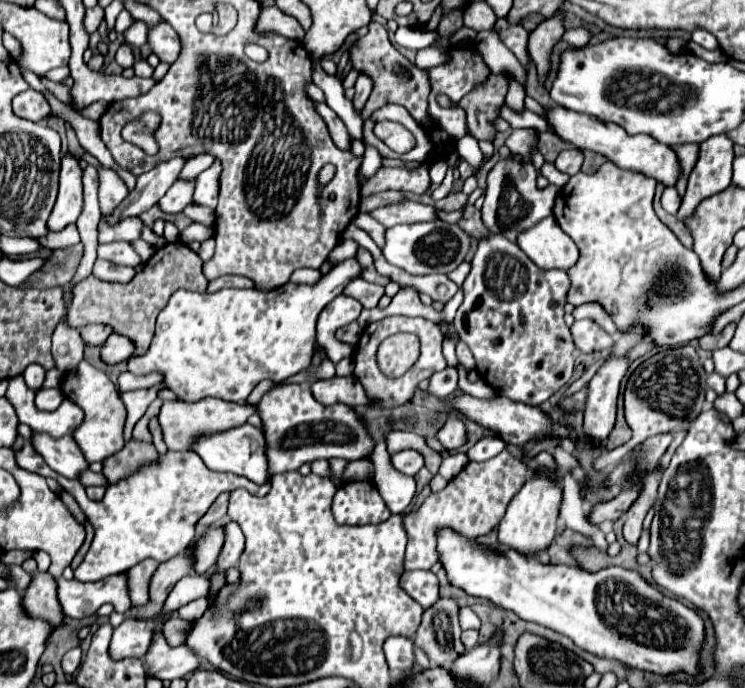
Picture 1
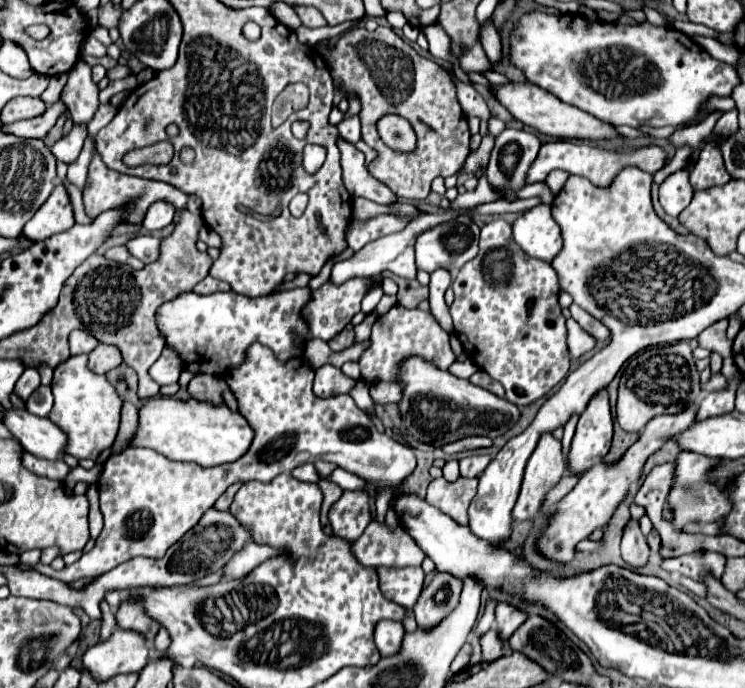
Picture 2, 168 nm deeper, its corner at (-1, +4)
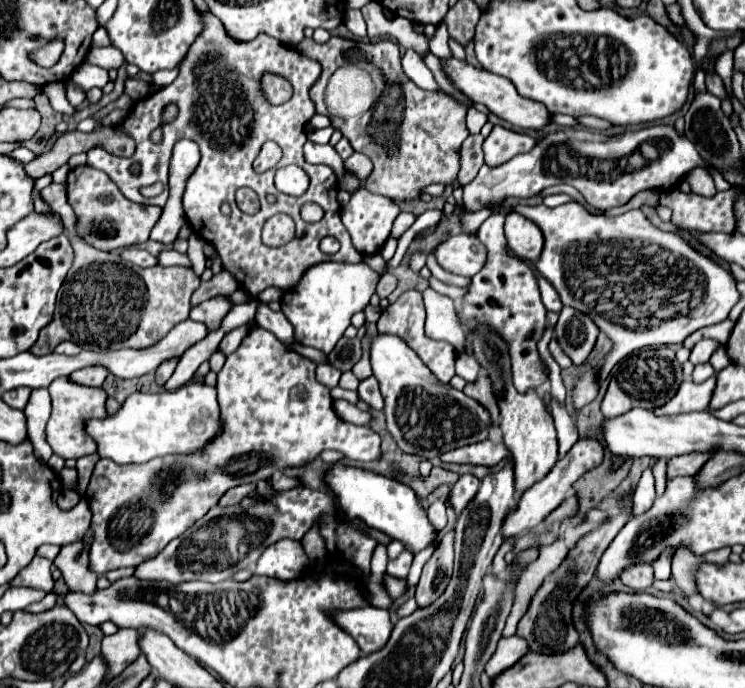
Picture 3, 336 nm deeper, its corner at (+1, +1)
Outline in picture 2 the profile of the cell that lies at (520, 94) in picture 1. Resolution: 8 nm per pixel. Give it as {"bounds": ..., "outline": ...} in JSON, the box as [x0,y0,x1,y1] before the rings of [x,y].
{"bounds":[480,19,500,63],"outline":[[[486,19],[486,21],[480,25],[480,29],[482,29],[482,35],[480,35],[482,47],[484,47],[486,55],[488,55],[488,59],[490,59],[492,63],[496,63],[496,61],[500,59],[500,37],[498,37],[498,31],[496,31],[492,19]]]}

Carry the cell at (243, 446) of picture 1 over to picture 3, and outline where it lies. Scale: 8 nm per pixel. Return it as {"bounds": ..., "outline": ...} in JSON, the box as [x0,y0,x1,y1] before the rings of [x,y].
{"bounds":[86,382,224,464],"outline":[[[190,382],[174,392],[142,394],[126,398],[116,416],[104,420],[88,420],[86,432],[96,440],[100,458],[110,458],[118,464],[140,464],[168,454],[194,454],[210,444],[224,430],[216,388],[204,382]]]}

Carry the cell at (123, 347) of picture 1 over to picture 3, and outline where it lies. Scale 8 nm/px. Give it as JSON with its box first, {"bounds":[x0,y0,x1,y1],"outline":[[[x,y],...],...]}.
{"bounds":[72,366,108,386],"outline":[[[86,366],[72,372],[72,380],[84,386],[102,386],[106,376],[108,376],[108,368],[102,368],[102,366]]]}

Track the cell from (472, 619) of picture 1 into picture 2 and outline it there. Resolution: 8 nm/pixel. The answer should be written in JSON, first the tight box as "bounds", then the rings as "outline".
{"bounds":[480,629,508,663],"outline":[[[490,629],[486,635],[482,635],[480,645],[482,645],[482,661],[484,663],[496,661],[498,657],[504,657],[508,651],[506,643],[500,639],[498,629]]]}

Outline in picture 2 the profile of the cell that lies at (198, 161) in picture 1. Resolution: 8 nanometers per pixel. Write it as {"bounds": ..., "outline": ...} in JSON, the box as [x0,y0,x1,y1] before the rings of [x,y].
{"bounds":[84,153,188,225],"outline":[[[94,153],[92,157],[92,163],[88,167],[88,183],[86,183],[86,189],[84,189],[84,207],[86,207],[86,213],[90,217],[98,217],[100,213],[104,211],[122,211],[122,219],[120,223],[128,223],[128,225],[142,225],[144,221],[144,215],[146,215],[146,209],[156,203],[156,201],[164,201],[164,203],[170,203],[174,205],[174,223],[178,223],[180,219],[180,213],[188,209],[188,197],[182,195],[178,189],[174,189],[172,185],[168,183],[158,183],[158,181],[144,181],[144,179],[138,179],[138,177],[132,177],[132,175],[122,175],[122,173],[114,173],[110,171],[98,153]]]}

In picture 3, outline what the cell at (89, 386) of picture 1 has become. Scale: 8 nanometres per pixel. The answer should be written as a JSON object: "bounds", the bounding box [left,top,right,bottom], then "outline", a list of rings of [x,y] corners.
{"bounds":[46,376,106,458],"outline":[[[60,376],[50,384],[52,396],[52,416],[46,426],[46,440],[52,446],[54,454],[60,458],[82,458],[96,452],[96,440],[88,436],[86,422],[92,418],[104,418],[106,414],[106,392],[104,388],[90,388],[70,380],[70,376]]]}

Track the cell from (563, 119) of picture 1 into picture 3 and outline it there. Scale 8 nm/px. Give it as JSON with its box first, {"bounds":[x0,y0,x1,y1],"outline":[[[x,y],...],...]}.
{"bounds":[442,58,552,130],"outline":[[[456,58],[452,60],[442,60],[444,70],[448,72],[448,76],[452,78],[452,82],[468,96],[472,98],[476,104],[484,104],[492,114],[496,114],[498,118],[510,122],[516,128],[526,128],[526,130],[542,130],[552,122],[552,114],[548,112],[548,108],[544,104],[538,104],[536,100],[530,100],[526,96],[520,96],[520,92],[516,90],[516,86],[506,80],[504,76],[492,74],[488,70],[480,70],[474,68],[466,62],[460,62]]]}

